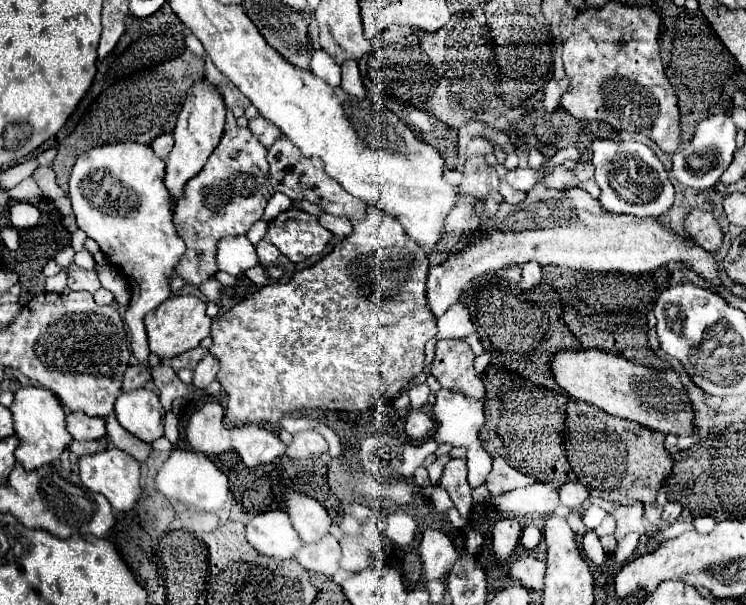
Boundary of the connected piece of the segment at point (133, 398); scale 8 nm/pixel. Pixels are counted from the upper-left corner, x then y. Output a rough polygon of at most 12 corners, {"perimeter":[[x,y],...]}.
{"perimeter":[[150,389],[120,393],[116,417],[152,443],[164,435],[164,407]]}

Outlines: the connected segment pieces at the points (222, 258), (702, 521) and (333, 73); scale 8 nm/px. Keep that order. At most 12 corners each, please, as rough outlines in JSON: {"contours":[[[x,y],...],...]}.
{"contours":[[[244,235],[218,243],[220,271],[238,277],[258,265]],[[710,515],[694,519],[698,533],[710,533],[716,521]],[[316,49],[310,69],[330,85],[340,85],[340,67]]]}

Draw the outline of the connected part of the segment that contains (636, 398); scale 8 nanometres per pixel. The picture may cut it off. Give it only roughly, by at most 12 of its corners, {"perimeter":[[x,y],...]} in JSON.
{"perimeter":[[600,349],[550,365],[574,399],[662,431],[694,433],[680,375]]}

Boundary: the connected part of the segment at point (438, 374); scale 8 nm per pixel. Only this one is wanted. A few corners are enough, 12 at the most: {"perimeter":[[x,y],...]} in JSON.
{"perimeter":[[438,341],[432,375],[444,389],[486,403],[474,355]]}

